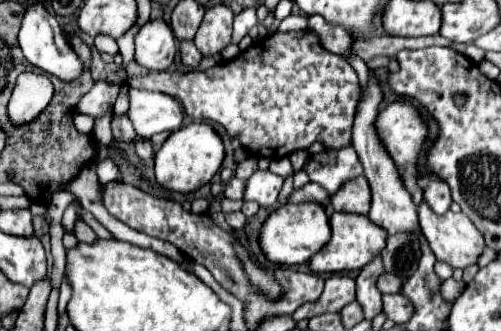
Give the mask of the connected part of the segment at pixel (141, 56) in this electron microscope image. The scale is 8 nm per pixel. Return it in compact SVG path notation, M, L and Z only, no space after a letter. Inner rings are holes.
M163 18L149 20L135 36L135 62L149 70L167 70L177 54L177 40Z

